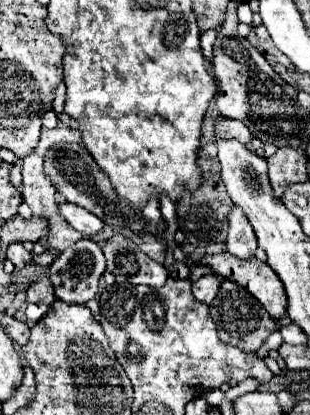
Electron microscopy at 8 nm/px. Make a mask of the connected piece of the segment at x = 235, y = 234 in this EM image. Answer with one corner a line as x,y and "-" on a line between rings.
233,206
229,216
229,238
227,238
227,250
239,258
253,258
257,242
255,232
251,230
251,224
247,222
247,216
239,206

